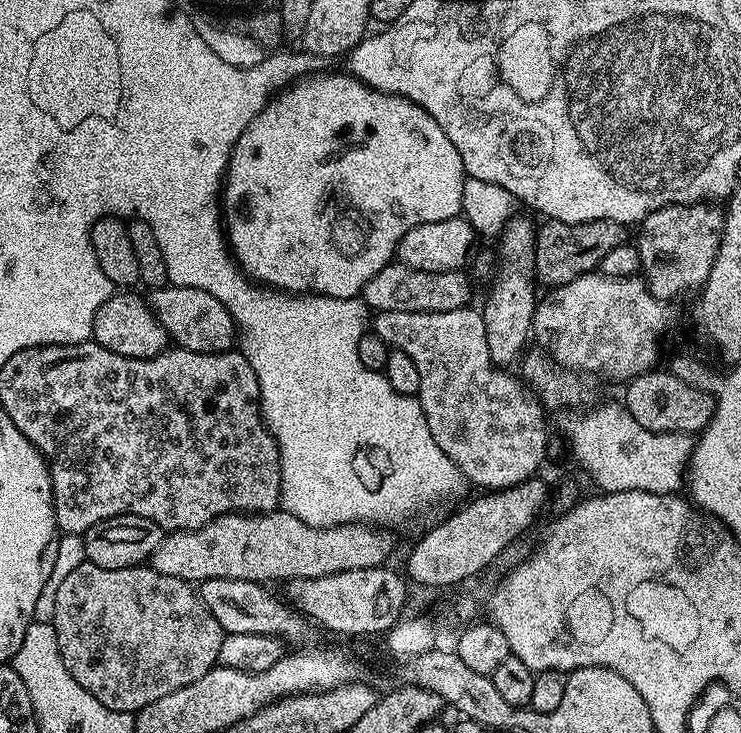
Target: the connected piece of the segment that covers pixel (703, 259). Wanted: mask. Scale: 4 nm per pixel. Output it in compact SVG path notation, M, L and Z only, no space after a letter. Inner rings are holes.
M712 202L698 204L671 204L662 210L654 210L638 225L640 237L634 240L640 252L642 279L654 298L676 302L687 292L703 289L724 233L723 207Z

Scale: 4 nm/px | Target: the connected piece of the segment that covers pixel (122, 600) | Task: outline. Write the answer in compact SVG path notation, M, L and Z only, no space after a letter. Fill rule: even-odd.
M87 562L78 566L78 570L74 570L62 581L62 587L58 590L58 598L54 598L54 618L51 624L58 634L58 650L62 662L66 662L66 670L70 670L70 674L74 674L78 686L82 686L87 692L94 694L94 698L98 698L98 702L102 702L102 706L115 712L133 714L140 712L142 706L150 706L150 702L158 702L158 698L162 698L166 694L174 694L174 690L182 690L182 686L190 686L190 682L198 682L198 678L202 678L212 668L217 667L222 642L226 635L222 626L218 624L218 620L200 600L199 591L189 581L158 574L150 566L102 570Z

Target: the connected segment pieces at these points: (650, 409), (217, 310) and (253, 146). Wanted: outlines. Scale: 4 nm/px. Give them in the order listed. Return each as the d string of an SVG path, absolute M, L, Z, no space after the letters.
M653 370L627 381L622 404L638 425L648 431L699 434L708 427L716 409L716 396L703 393L676 378L669 370Z
M174 284L151 289L146 299L158 322L162 322L169 341L173 345L202 354L210 354L227 352L237 343L236 323L230 318L230 310L226 310L226 306L222 306L222 302L214 298L214 294L206 294L206 290Z
M317 71L305 75L269 100L267 106L242 130L242 138L232 147L232 157L222 185L222 224L226 229L228 247L245 276L278 292L289 294L315 294L330 298L359 297L366 282L388 264L393 263L396 247L401 238L414 226L426 222L442 222L461 215L462 186L466 173L462 154L454 150L454 142L446 138L442 126L430 114L404 96L379 92L351 74Z

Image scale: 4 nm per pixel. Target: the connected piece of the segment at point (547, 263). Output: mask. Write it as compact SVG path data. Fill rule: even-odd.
M545 219L536 230L536 249L534 262L536 263L536 279L541 285L555 286L569 284L587 272L595 272L600 267L602 258L622 246L629 239L629 229L618 222L609 220L595 220L581 224L567 224L557 220Z

